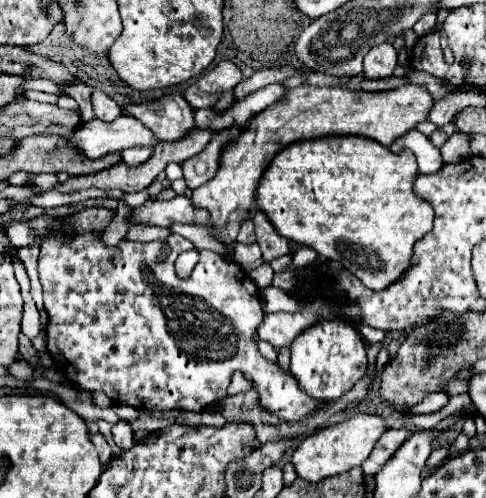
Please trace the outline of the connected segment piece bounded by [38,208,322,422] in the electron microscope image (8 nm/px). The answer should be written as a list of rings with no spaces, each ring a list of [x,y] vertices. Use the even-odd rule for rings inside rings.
[[[84,208],[80,212],[74,212],[74,214],[68,214],[68,226],[70,228],[76,228],[76,236],[72,236],[68,242],[44,242],[44,246],[40,246],[40,256],[38,256],[38,274],[40,274],[40,284],[42,284],[42,290],[44,290],[44,308],[50,316],[48,320],[48,328],[46,328],[46,338],[48,338],[48,352],[54,356],[56,364],[64,370],[64,374],[76,382],[80,388],[84,390],[102,390],[112,402],[120,402],[120,404],[130,404],[130,406],[136,406],[136,408],[156,408],[156,410],[174,410],[174,408],[184,408],[184,410],[194,410],[194,412],[200,412],[204,410],[208,404],[220,400],[224,394],[226,394],[226,388],[230,384],[230,378],[236,370],[242,370],[250,380],[252,384],[260,390],[260,404],[270,410],[272,414],[276,414],[280,420],[288,420],[288,422],[296,422],[296,420],[302,420],[306,418],[308,414],[312,414],[322,402],[310,398],[308,394],[304,394],[294,376],[292,374],[286,374],[280,370],[278,364],[270,364],[266,362],[258,348],[256,348],[256,342],[252,340],[252,336],[256,334],[256,328],[258,324],[262,322],[264,318],[264,312],[262,312],[262,306],[260,306],[260,292],[258,292],[258,286],[248,278],[248,274],[230,258],[222,256],[222,254],[216,254],[212,250],[198,250],[200,252],[200,260],[196,264],[196,268],[192,270],[192,274],[188,278],[178,278],[176,270],[174,270],[174,262],[178,258],[178,254],[182,250],[192,250],[194,244],[182,236],[176,236],[170,240],[170,254],[166,254],[164,258],[162,256],[162,242],[132,242],[132,240],[122,240],[118,246],[106,246],[102,242],[102,228],[106,228],[112,218],[116,216],[116,210],[106,210],[106,208]]]

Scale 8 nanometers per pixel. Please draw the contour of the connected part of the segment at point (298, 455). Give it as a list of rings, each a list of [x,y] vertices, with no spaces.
[[[358,412],[340,424],[320,428],[318,432],[306,436],[300,442],[300,446],[294,450],[292,464],[294,464],[300,478],[304,478],[308,482],[320,482],[322,478],[328,478],[328,476],[346,472],[354,466],[360,466],[368,458],[374,444],[378,442],[378,438],[384,432],[386,432],[386,418],[384,416]]]

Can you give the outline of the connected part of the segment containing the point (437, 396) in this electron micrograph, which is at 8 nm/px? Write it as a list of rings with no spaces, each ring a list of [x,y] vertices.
[[[432,392],[428,394],[420,404],[416,404],[414,408],[410,408],[412,414],[430,414],[430,412],[438,412],[442,406],[446,406],[450,400],[450,394],[446,392]]]

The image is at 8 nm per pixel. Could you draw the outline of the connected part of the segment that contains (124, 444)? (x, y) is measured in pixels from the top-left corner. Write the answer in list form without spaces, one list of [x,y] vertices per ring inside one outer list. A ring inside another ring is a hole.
[[[120,420],[112,426],[112,438],[118,448],[130,448],[134,444],[134,430],[132,424],[126,420]]]

